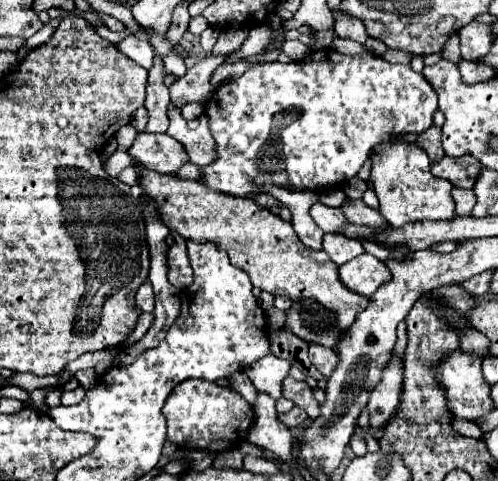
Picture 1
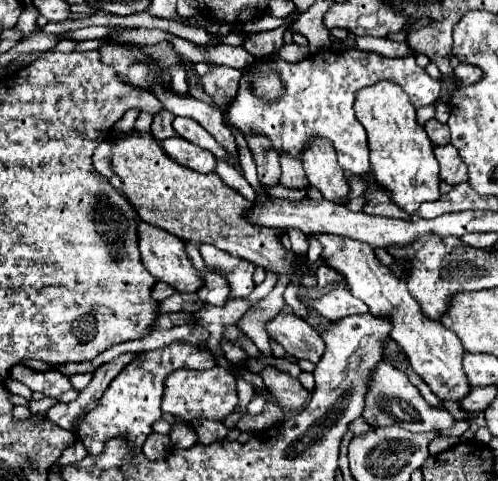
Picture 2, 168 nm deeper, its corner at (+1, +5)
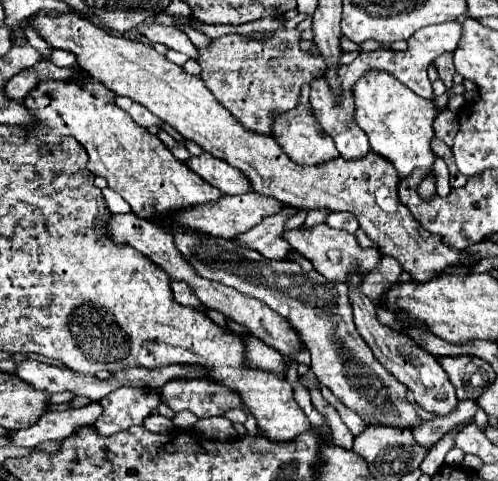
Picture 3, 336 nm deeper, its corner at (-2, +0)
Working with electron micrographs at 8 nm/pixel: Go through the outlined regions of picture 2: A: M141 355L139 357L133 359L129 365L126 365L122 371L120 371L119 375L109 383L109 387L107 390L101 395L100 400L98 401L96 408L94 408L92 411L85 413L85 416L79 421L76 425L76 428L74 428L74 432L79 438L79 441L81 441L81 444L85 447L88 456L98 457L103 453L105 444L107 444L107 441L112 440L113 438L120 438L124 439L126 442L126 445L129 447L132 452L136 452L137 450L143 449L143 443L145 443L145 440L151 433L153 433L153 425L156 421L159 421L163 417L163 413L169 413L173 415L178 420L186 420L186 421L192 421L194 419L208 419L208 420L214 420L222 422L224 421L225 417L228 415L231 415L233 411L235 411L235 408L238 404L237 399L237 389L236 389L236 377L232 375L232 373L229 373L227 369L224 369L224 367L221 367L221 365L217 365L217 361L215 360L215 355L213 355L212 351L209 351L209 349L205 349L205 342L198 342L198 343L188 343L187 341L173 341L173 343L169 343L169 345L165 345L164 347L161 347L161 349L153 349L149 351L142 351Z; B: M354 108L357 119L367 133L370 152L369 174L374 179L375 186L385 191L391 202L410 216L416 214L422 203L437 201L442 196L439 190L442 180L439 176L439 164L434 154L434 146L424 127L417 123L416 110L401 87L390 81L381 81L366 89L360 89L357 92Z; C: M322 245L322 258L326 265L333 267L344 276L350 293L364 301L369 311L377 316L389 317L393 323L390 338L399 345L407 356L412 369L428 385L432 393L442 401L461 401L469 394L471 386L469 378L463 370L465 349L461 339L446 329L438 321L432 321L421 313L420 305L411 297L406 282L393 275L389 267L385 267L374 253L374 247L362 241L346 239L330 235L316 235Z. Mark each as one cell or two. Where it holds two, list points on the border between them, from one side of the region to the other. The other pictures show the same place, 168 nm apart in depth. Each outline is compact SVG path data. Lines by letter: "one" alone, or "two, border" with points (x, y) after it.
A: two, border (217, 365), (204, 370), (179, 368), (171, 372), (164, 379), (160, 402), (163, 412)
B: one
C: one

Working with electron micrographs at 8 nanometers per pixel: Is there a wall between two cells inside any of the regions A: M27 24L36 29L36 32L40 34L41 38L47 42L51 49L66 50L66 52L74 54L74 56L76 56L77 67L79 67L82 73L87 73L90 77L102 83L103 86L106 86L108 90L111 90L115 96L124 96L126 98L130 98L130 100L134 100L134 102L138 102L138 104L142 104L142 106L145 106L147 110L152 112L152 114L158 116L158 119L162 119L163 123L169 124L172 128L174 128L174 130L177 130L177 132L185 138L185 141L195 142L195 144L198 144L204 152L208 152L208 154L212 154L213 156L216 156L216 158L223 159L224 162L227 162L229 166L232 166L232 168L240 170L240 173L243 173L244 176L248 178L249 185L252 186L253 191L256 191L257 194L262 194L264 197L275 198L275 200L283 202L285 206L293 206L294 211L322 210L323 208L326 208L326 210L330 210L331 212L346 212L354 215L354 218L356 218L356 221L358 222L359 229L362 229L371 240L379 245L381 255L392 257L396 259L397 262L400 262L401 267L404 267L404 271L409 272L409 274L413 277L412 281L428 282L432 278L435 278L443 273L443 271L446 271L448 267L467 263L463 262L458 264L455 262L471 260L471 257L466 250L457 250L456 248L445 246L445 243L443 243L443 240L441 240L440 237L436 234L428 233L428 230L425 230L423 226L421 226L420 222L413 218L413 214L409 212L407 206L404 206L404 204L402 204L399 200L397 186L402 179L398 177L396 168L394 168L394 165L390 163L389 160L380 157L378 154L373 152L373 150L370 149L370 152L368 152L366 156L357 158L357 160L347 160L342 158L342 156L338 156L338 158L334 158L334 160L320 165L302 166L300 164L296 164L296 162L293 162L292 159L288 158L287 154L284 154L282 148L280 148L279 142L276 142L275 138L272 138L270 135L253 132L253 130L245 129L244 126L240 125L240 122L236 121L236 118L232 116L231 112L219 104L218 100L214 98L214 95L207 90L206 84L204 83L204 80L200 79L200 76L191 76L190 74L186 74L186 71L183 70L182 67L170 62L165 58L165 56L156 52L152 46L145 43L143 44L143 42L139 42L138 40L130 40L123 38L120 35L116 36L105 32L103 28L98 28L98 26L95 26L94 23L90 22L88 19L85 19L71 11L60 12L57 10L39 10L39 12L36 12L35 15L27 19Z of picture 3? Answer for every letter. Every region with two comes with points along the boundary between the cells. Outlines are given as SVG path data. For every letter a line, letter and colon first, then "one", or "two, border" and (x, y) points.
A: one

